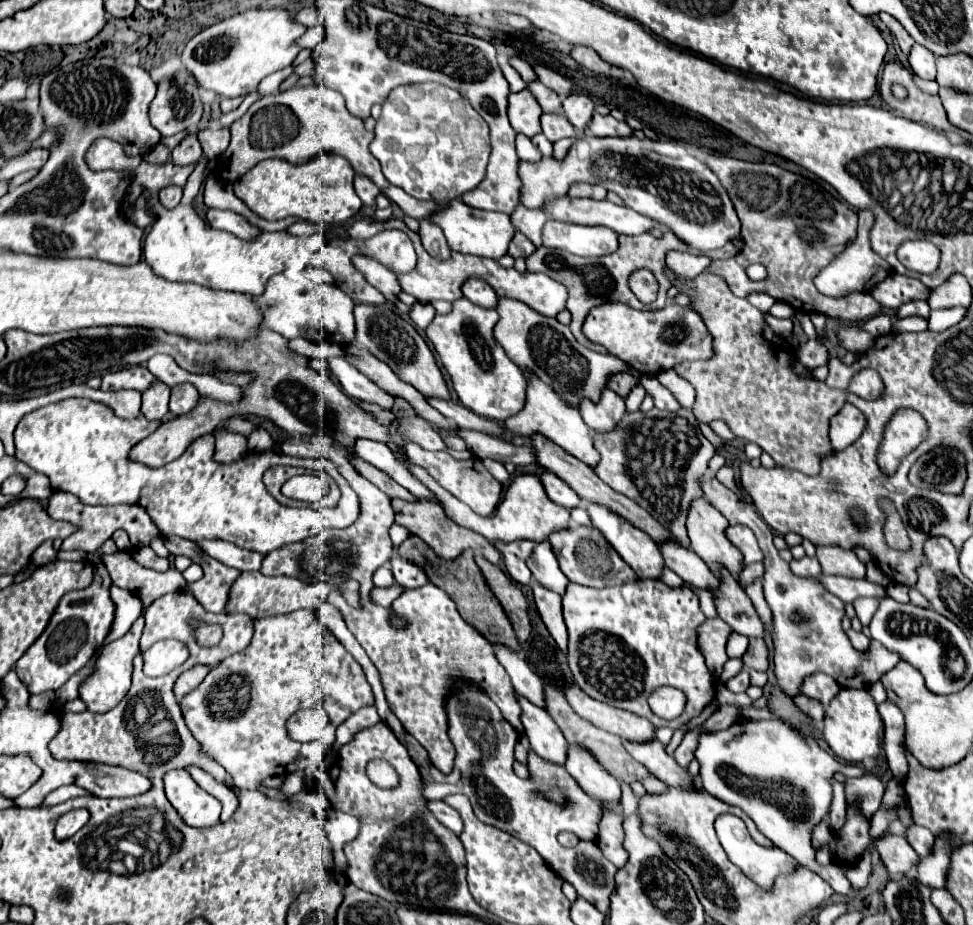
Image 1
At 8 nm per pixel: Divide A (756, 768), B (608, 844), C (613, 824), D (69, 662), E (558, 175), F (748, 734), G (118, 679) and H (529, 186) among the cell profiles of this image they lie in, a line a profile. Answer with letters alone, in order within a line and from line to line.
A F
B C
D
E H
G

